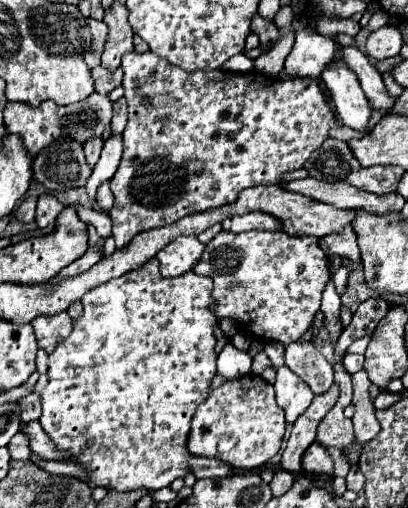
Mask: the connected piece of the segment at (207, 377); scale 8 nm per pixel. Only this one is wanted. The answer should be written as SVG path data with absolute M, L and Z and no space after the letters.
M149 259L143 263L139 269L133 269L119 279L111 279L91 291L87 291L81 299L83 303L83 315L73 321L73 331L65 341L59 341L57 349L49 355L49 385L41 391L41 403L43 403L43 413L39 417L39 423L43 429L49 433L49 437L55 441L55 445L61 451L69 451L73 455L73 461L81 463L91 477L91 487L105 487L105 489L117 489L117 491L131 491L145 487L149 491L161 489L171 485L177 477L185 477L185 473L191 469L197 479L215 479L215 477L229 477L233 473L233 467L219 461L219 459L207 459L207 457L193 457L185 443L187 443L187 433L189 433L189 421L197 409L199 403L203 403L209 395L209 383L215 377L215 327L219 319L215 317L215 311L211 309L211 291L213 291L213 281L211 277L195 275L195 273L183 273L173 279L163 279L159 273L159 261Z

